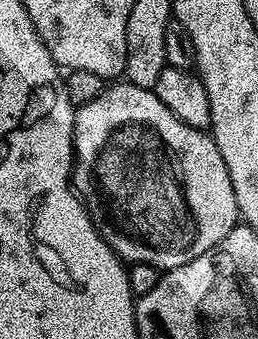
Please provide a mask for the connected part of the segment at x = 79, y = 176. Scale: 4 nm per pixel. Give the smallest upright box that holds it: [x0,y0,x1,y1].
[72,81,240,269]

